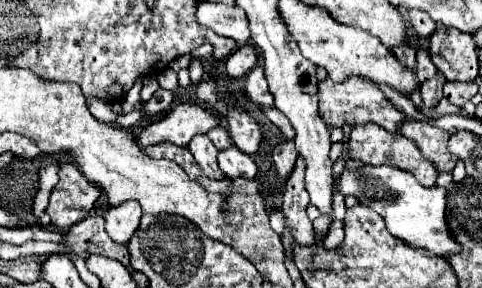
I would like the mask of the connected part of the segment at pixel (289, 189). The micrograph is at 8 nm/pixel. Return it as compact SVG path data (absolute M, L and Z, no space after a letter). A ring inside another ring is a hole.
M291 178L286 181L283 187L283 214L285 214L285 230L281 234L281 242L285 248L287 258L293 258L293 244L299 246L311 246L315 244L313 236L313 224L305 214L305 208L310 202L309 194L303 184L293 186L292 180L303 180L303 178ZM291 182L291 186L289 186Z

